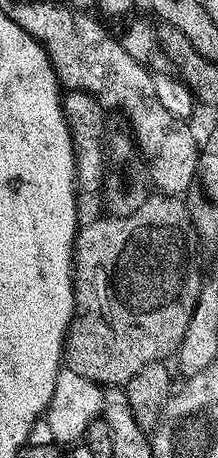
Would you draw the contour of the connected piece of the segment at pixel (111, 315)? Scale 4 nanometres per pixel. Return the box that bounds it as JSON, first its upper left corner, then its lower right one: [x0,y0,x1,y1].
[63,193,202,388]

